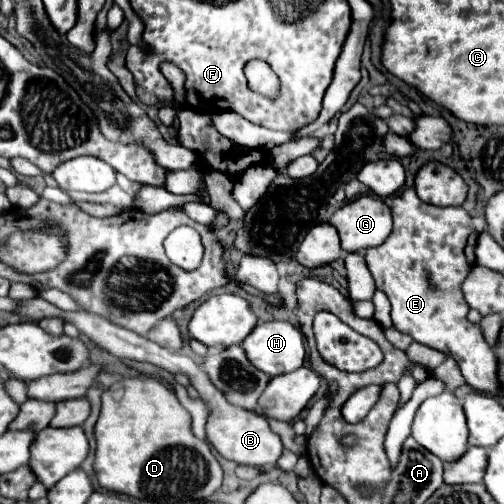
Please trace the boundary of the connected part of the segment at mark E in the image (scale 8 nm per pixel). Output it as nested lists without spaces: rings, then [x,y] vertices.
[[[406,188],[402,194],[390,198],[390,208],[394,228],[384,244],[366,250],[366,264],[376,288],[382,290],[392,304],[394,328],[424,346],[452,356],[474,390],[496,396],[496,356],[486,344],[480,326],[468,322],[466,314],[470,308],[460,292],[460,282],[470,272],[464,248],[472,234],[472,242],[478,238],[472,216],[462,206],[440,208],[426,204],[416,196],[414,188]]]

